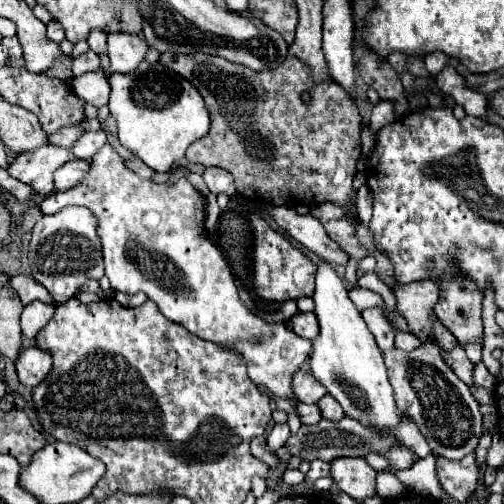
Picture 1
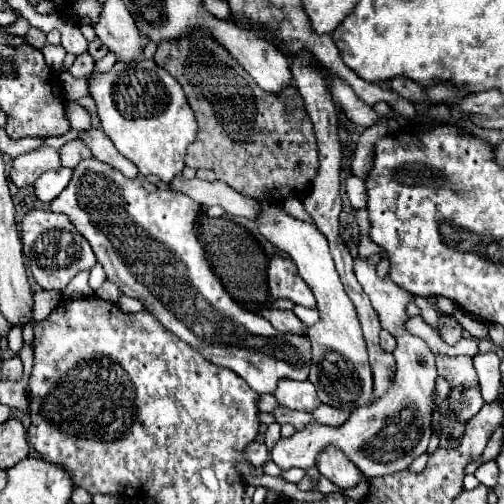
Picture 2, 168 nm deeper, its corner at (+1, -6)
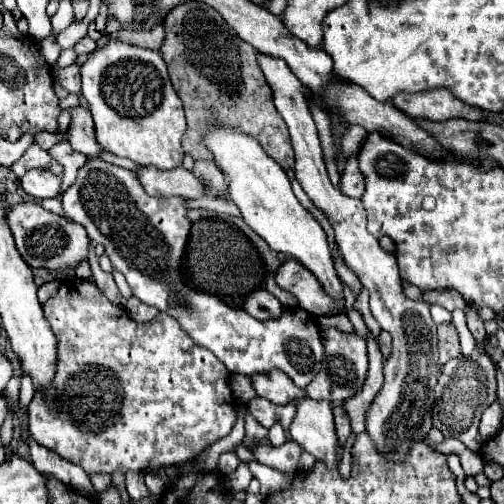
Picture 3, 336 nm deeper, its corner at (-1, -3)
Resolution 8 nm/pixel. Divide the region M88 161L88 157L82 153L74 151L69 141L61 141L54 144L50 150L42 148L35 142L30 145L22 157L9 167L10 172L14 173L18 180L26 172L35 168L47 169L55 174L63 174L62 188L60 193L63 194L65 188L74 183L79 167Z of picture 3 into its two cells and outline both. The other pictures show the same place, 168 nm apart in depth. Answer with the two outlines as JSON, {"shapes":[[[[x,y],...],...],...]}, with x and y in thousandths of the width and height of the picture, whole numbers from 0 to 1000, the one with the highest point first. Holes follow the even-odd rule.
{"shapes":[[[[133,278],[107,286],[107,290],[99,294],[97,304],[125,333],[123,373],[119,379],[119,383],[125,385],[129,373],[147,363],[157,331],[165,331],[165,325],[175,319],[175,312],[147,300]]],[[[75,282],[60,288],[44,312],[18,331],[20,341],[24,339],[36,351],[36,357],[52,341],[69,333],[93,335],[109,345],[125,341],[123,329],[99,310],[97,298],[83,294],[81,288],[75,288]]]]}

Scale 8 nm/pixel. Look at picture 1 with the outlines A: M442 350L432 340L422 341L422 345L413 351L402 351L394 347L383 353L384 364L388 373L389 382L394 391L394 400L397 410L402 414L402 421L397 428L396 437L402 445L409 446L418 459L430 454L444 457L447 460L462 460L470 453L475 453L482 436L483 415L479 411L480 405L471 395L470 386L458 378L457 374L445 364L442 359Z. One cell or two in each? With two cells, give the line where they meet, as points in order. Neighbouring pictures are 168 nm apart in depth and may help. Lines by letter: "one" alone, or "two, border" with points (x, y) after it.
A: two, border (402, 415), (404, 414), (415, 424), (432, 453)

